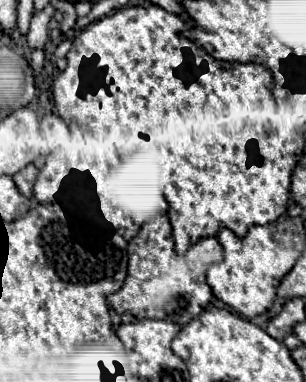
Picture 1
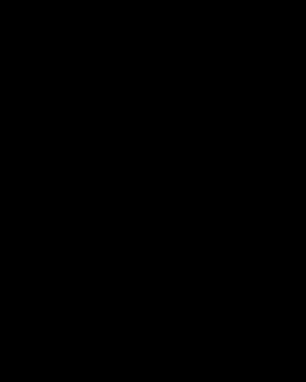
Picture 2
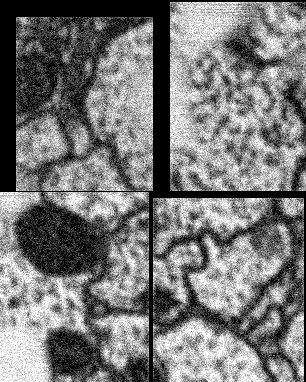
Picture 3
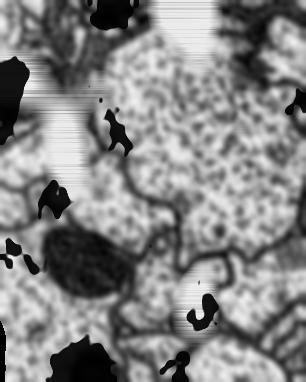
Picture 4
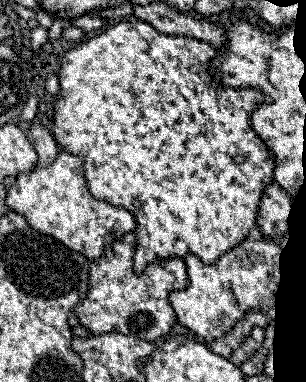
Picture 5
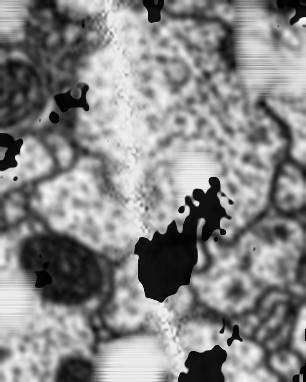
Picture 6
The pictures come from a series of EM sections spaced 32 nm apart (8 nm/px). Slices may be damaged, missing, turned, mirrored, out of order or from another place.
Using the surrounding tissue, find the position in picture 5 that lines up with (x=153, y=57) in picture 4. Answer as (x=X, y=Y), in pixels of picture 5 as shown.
(x=110, y=60)

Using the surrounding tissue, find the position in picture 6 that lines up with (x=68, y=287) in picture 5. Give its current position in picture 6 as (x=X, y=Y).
(x=90, y=290)

